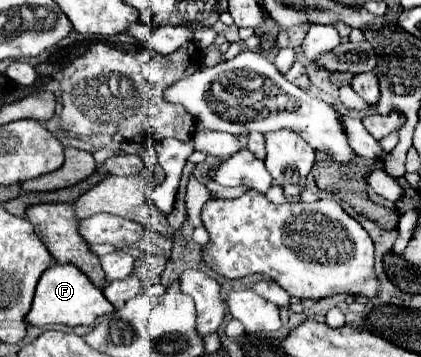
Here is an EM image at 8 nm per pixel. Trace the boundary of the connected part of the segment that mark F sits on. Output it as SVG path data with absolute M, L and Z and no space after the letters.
M54 264L38 280L36 294L32 308L26 316L26 322L32 326L46 326L46 324L64 324L64 326L78 326L78 324L94 324L100 316L108 316L114 312L114 306L104 298L102 290L94 286L86 274L78 268Z

